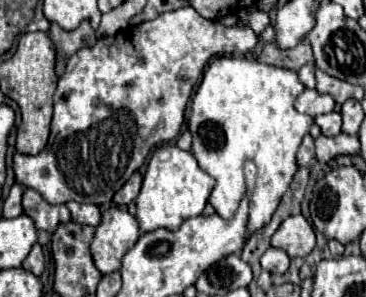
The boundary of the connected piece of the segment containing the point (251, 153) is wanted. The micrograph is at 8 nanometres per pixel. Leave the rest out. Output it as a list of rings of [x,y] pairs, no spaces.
[[[215,57],[193,97],[187,121],[193,135],[191,151],[199,167],[217,181],[209,203],[223,219],[233,217],[237,211],[245,195],[247,175],[255,176],[249,233],[255,233],[271,221],[271,215],[297,173],[295,153],[313,125],[313,117],[301,115],[293,107],[303,89],[297,73],[285,67],[245,57]]]

